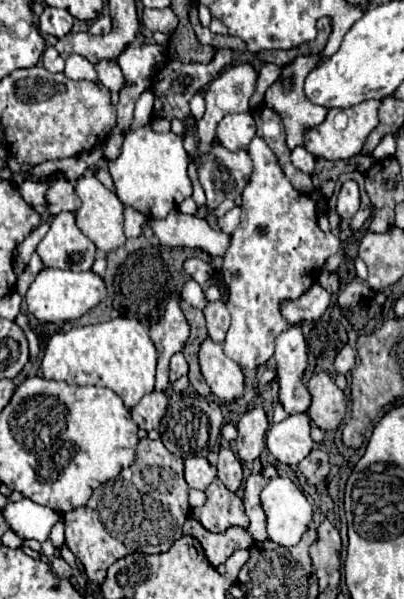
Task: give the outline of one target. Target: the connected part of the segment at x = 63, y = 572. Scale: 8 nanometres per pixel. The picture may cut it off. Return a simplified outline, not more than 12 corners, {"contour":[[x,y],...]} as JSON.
{"contour":[[55,558],[51,568],[59,578],[73,578],[71,566]]}

